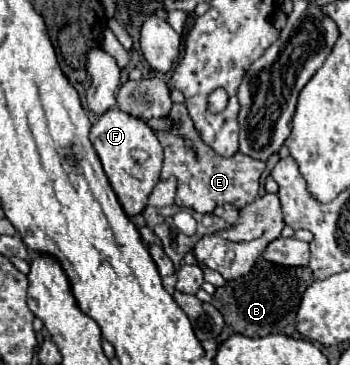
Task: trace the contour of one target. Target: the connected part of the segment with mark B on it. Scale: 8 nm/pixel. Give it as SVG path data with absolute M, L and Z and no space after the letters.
M263 257L255 263L251 273L227 281L223 287L217 287L213 295L213 305L225 317L225 329L217 343L221 345L231 335L245 335L245 337L267 337L269 333L281 333L289 337L299 337L295 329L295 313L301 303L301 295L313 283L313 273L309 267L295 267L287 269L281 265L273 265Z

